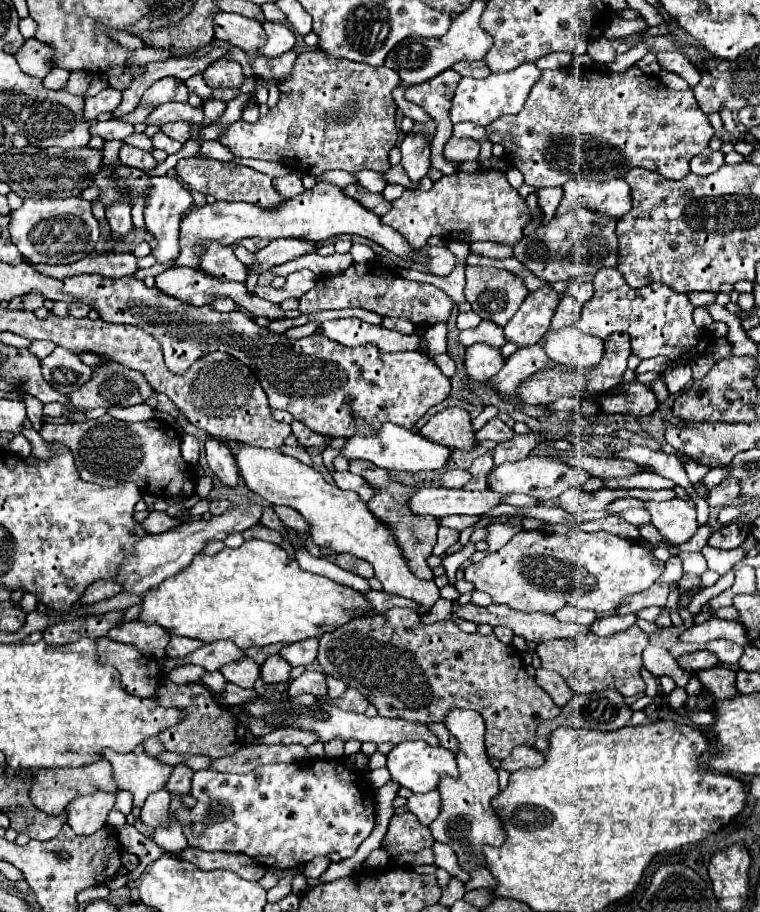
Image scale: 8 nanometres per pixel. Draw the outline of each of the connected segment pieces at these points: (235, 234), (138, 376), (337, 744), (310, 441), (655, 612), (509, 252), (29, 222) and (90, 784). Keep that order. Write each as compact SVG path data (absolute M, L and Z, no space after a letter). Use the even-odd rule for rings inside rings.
M317 182L313 190L305 190L303 194L283 202L273 212L261 210L261 208L247 204L247 202L225 202L225 200L217 200L213 204L201 206L201 208L193 206L185 214L185 218L181 220L179 232L179 258L175 260L175 264L191 268L199 266L199 260L205 252L207 242L231 246L243 238L249 238L249 236L267 238L267 240L305 238L305 240L313 240L313 242L323 242L323 240L337 236L337 234L357 234L357 236L377 242L379 246L387 248L389 252L393 252L395 256L399 256L403 260L411 258L417 264L425 264L429 260L423 250L413 250L409 246L409 242L399 232L381 224L379 216L375 216L373 212L363 208L353 198L345 196L345 192L341 188L327 184L327 182Z
M105 360L105 364L93 368L93 376L87 384L83 384L83 388L75 390L69 398L75 404L75 408L109 408L109 406L135 406L135 404L143 404L155 390L151 388L151 384L145 380L145 376L137 370L131 370L119 362L113 360Z
M333 739L324 744L325 757L327 759L337 759L344 754L344 742L339 739Z
M297 420L291 424L291 428L293 428L293 434L295 434L297 442L299 442L301 446L305 446L305 448L309 448L309 446L321 448L321 446L329 446L329 444L331 444L331 438L321 436L321 434L317 434L317 432L309 430L305 424L301 424L301 422L297 422Z
M652 606L638 611L636 615L639 619L655 622L659 614L662 613L663 611L671 613L671 611L667 608Z
M473 242L471 252L487 258L497 258L497 260L513 256L513 248L509 244L499 244L499 242Z
M41 198L25 200L23 206L11 212L11 240L19 252L33 264L71 264L89 256L99 240L99 224L91 214L91 204L83 198Z
M105 758L93 762L91 766L81 766L81 768L53 768L53 770L39 770L35 772L35 784L31 790L31 798L35 802L35 806L39 806L39 810L43 812L51 812L51 814L59 814L65 810L65 806L81 794L91 794L91 792L111 792L117 794L119 786L113 780L113 770L111 764L107 764Z

